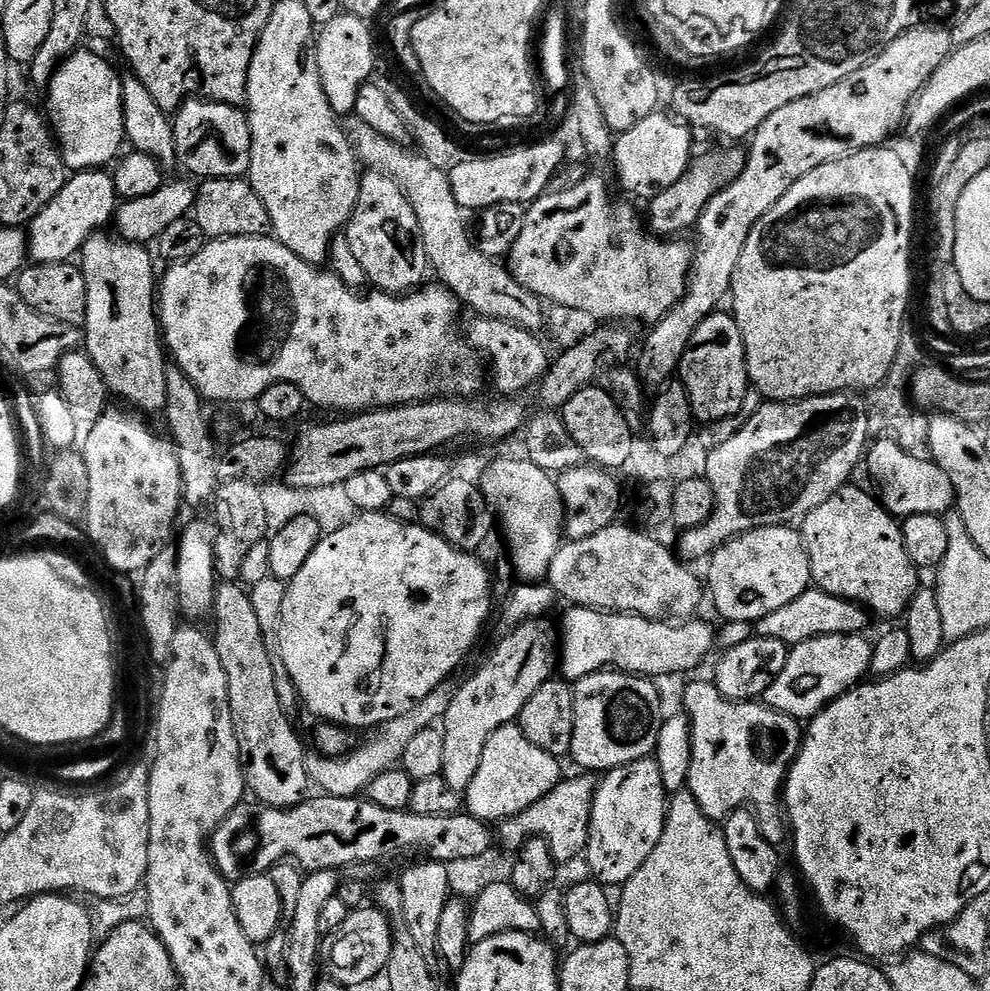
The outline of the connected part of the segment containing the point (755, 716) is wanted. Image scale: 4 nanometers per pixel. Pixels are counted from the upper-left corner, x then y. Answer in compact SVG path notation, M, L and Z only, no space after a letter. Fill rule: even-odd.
M696 680L684 692L684 708L692 724L692 761L686 785L687 791L698 802L702 814L713 822L723 822L738 808L747 806L760 821L762 834L771 844L785 843L790 829L782 803L784 782L788 771L800 752L802 724L793 716L782 714L763 702L741 702L728 700L718 691L715 683Z

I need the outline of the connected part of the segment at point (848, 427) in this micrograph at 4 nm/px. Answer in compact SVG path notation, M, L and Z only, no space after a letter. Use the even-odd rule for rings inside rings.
M835 392L829 396L808 396L795 402L764 402L747 419L736 436L729 435L707 453L708 461L702 472L712 487L716 510L702 526L689 528L681 535L684 537L680 540L678 552L685 561L707 561L723 544L746 532L756 528L788 526L807 516L851 481L848 479L856 463L859 460L861 463L870 444L867 406L865 397L860 394Z

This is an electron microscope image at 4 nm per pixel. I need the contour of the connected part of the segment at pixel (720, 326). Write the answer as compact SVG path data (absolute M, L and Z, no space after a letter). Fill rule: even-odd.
M724 310L707 316L694 330L678 372L681 377L684 375L682 383L692 403L692 415L701 425L728 422L731 416L741 415L750 381L746 346L742 342L742 330L738 330L735 316Z

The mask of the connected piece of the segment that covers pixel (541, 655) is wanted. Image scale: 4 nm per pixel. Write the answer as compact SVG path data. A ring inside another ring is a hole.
M548 618L534 619L521 624L515 630L509 631L504 641L497 646L492 657L477 670L476 674L458 692L458 698L446 710L442 721L442 731L446 742L446 762L442 773L444 780L454 786L458 793L467 793L470 782L474 782L474 774L478 774L478 766L482 763L482 750L486 750L486 742L494 730L519 721L522 706L534 698L534 690L541 688L547 680L553 679L558 668L558 632L552 629Z

